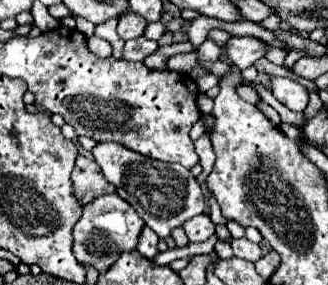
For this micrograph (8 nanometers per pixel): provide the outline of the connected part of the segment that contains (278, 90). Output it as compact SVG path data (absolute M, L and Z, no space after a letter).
M271 78L271 92L293 112L303 112L307 108L307 88L303 88L299 82L291 78Z

